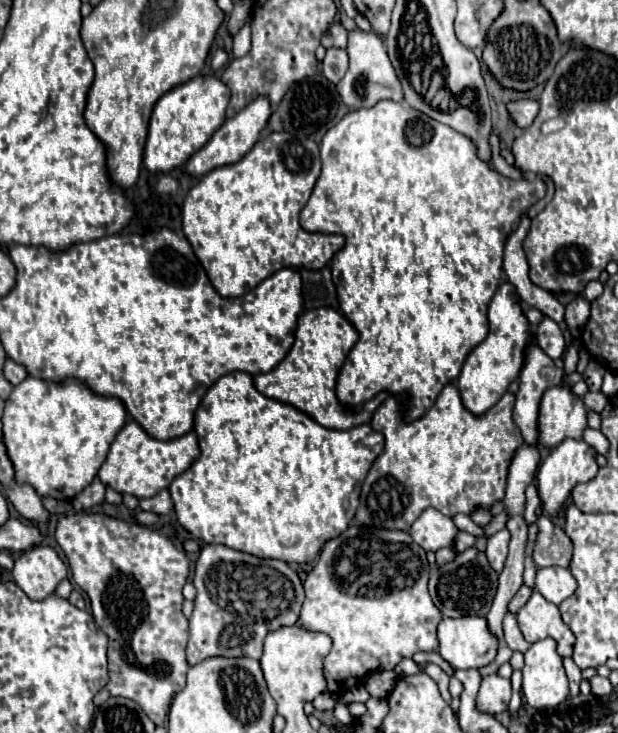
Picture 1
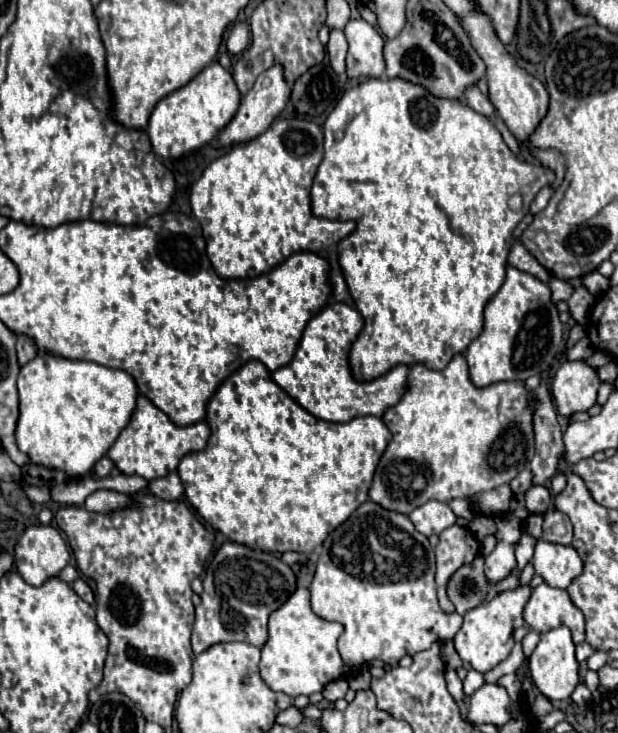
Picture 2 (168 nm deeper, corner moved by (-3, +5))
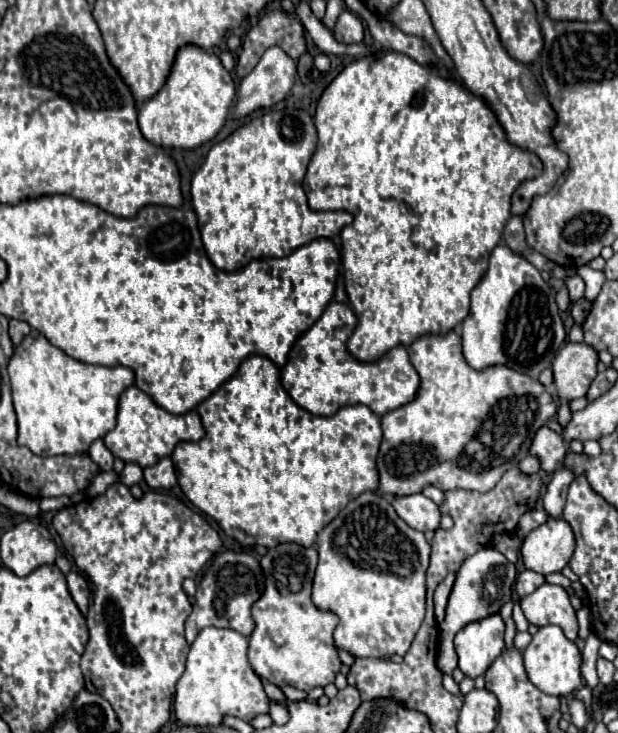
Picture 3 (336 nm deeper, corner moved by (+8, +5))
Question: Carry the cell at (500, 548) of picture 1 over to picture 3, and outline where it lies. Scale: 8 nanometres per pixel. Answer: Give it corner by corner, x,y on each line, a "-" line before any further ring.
486,547
476,551
472,557
464,561
464,565
458,571
454,589
450,593
446,619
439,624
439,645
438,645
438,669
446,675
452,675
452,671
458,667
458,657
455,652
454,635
468,623
478,621
482,617
488,617
492,613
498,613
500,607
512,597
512,583
516,581
516,567
510,563
500,551
494,547

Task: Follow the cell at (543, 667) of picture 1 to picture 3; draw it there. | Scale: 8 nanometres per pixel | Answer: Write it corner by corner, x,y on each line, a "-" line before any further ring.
546,625
538,629
538,633
532,637
530,645
522,653
524,657
524,667
528,673
528,679
546,695
570,695
572,691
582,687
582,675
580,675
580,651
574,641
568,641
562,633
560,627
556,625

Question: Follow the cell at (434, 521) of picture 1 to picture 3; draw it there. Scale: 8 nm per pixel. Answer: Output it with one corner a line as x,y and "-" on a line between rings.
422,493
408,497
394,497
392,507
396,509
398,517
404,519
416,531
434,531
440,525
438,505
432,499
424,497

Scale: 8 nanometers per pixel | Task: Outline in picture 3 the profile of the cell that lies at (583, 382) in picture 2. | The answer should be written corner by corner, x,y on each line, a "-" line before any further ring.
566,343
552,361
558,397
564,401
584,397
596,377
596,363
598,355
586,343

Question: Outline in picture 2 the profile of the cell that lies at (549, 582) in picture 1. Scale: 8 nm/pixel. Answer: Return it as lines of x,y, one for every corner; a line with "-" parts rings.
545,539
537,541
531,563
535,573
541,575
545,583
559,589
567,589
571,581
583,571
583,561
571,545
551,543

